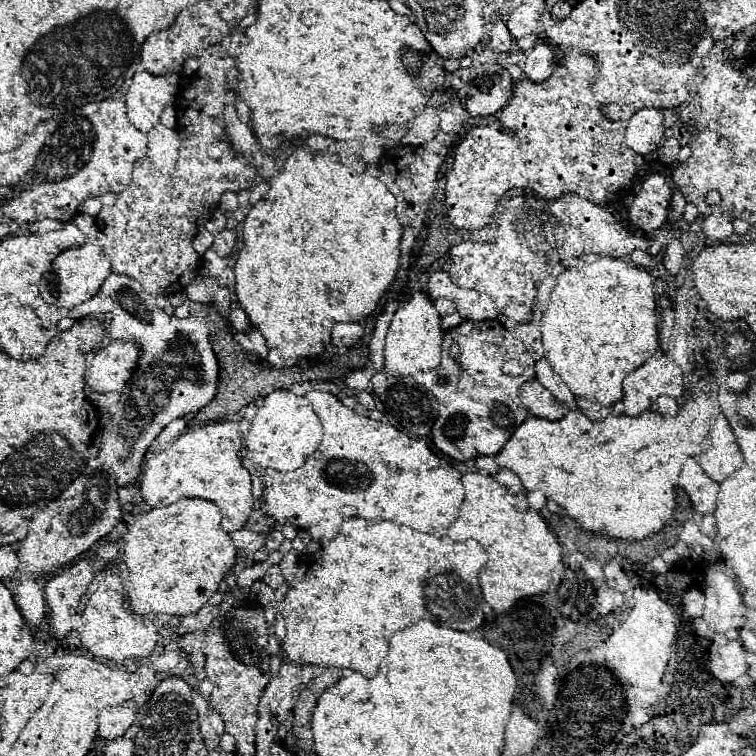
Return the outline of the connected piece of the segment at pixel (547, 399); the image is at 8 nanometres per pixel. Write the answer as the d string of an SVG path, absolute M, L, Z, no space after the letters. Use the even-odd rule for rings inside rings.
M529 380L527 384L521 386L521 402L531 410L533 416L541 416L549 420L557 420L563 416L561 404L537 380Z

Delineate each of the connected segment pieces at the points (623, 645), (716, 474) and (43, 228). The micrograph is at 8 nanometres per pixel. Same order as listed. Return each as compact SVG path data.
M635 590L623 624L607 638L607 662L633 686L657 688L665 672L675 636L673 610L655 590Z
M719 416L711 424L711 430L697 460L703 472L717 484L721 484L727 476L735 474L743 466L743 454L735 444L731 424L725 416Z
M45 218L45 220L37 220L37 222L33 222L29 230L31 230L31 232L47 232L47 230L53 230L53 228L59 228L59 226L61 226L61 222Z

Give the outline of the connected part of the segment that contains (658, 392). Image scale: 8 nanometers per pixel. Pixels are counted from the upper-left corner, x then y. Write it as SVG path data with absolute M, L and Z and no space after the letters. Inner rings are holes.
M657 354L623 380L623 412L637 416L663 394L671 398L681 394L681 370L667 354Z

